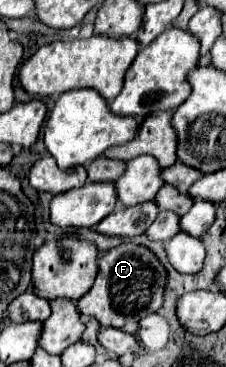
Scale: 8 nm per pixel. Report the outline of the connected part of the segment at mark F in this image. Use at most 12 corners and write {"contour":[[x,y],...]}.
{"contour":[[126,240],[100,258],[76,302],[102,328],[162,306],[166,270]]}

